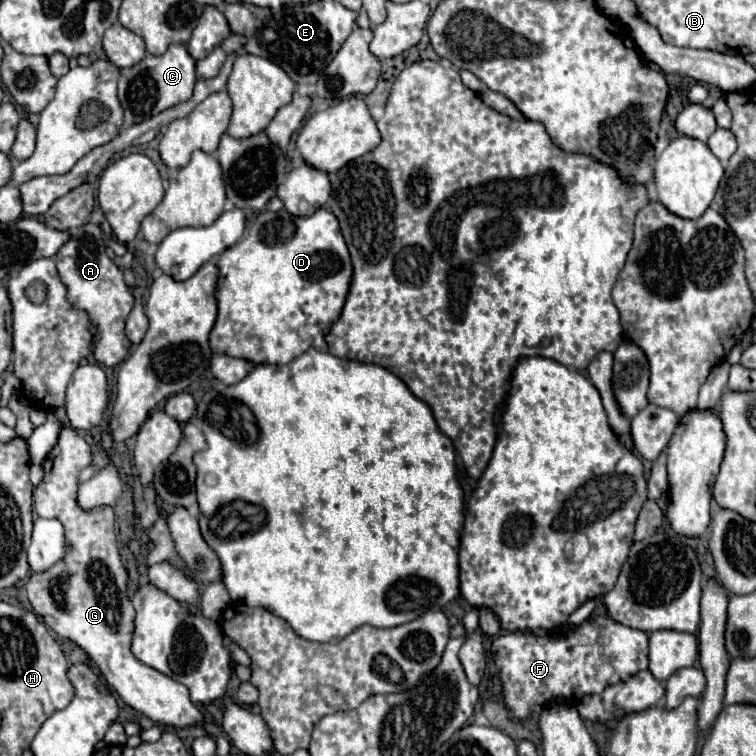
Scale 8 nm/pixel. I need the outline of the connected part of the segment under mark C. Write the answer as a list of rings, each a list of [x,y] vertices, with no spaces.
[[[172,44],[166,54],[152,56],[146,54],[136,66],[120,70],[118,80],[118,98],[124,110],[124,126],[140,124],[180,102],[190,100],[192,88],[196,82],[196,70],[194,70],[194,58],[188,54],[184,44]]]

